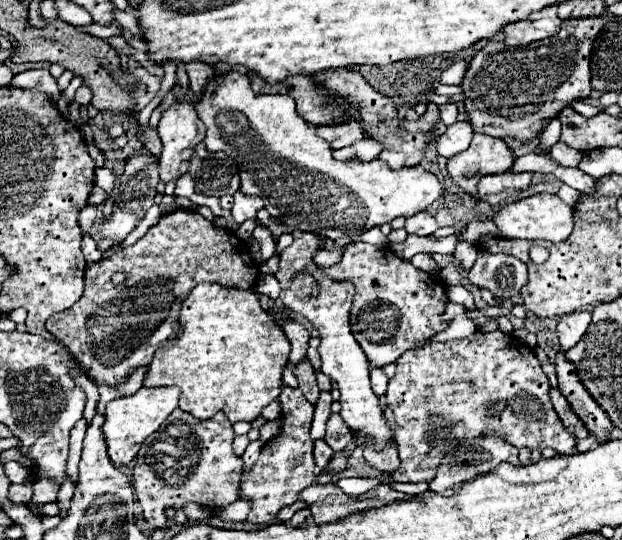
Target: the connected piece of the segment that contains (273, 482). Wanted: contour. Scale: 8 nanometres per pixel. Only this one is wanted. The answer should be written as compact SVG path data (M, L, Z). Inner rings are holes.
M283 385L279 401L283 405L283 429L261 449L259 459L253 463L251 471L245 473L245 481L239 483L239 497L251 503L251 511L247 515L249 523L273 523L271 519L275 519L283 507L291 505L291 501L295 503L299 493L315 483L313 439L309 435L315 407L303 397L299 389L291 389L287 385Z

